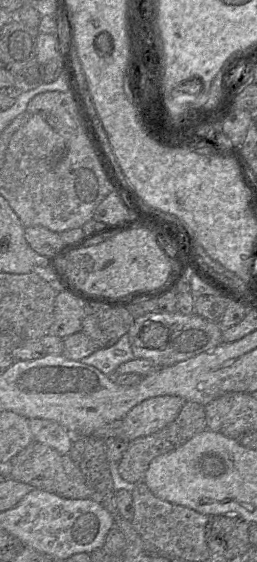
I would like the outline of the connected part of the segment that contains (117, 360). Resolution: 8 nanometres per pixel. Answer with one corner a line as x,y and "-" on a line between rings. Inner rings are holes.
128,333
124,334
114,345
98,348
91,355
80,361
92,365
102,373
112,376
124,362
134,359

